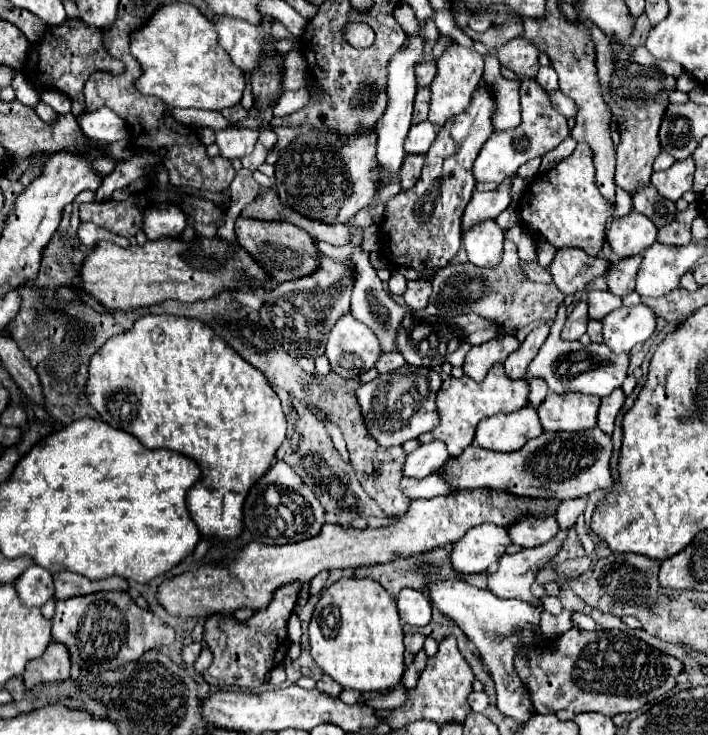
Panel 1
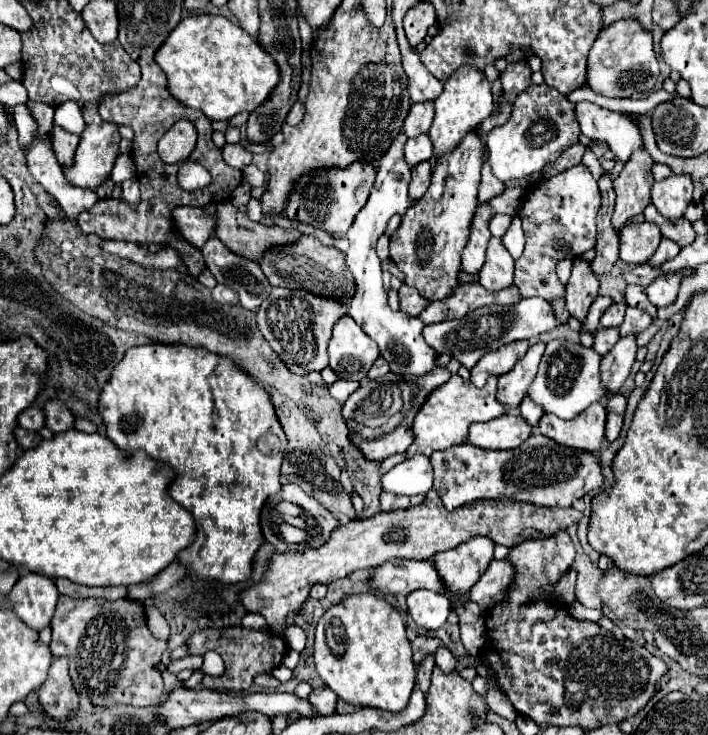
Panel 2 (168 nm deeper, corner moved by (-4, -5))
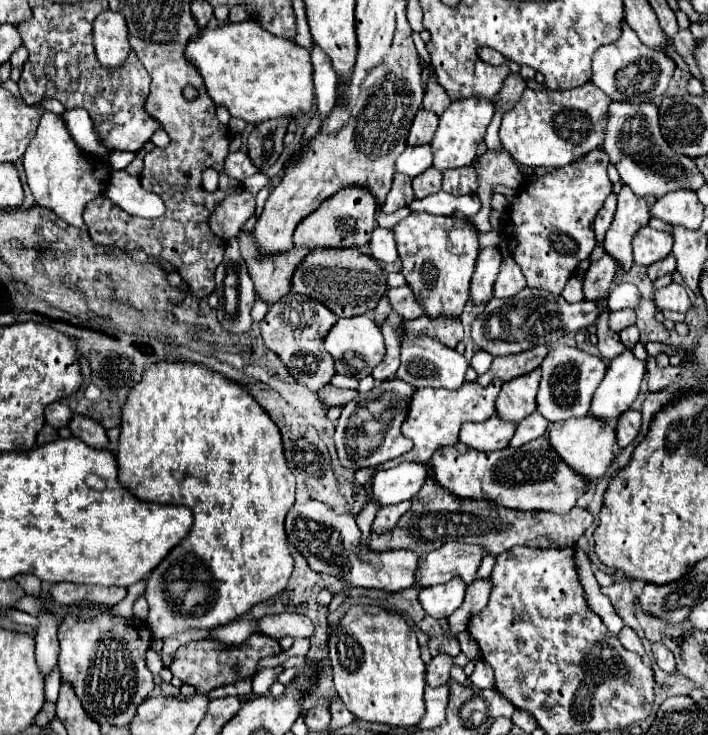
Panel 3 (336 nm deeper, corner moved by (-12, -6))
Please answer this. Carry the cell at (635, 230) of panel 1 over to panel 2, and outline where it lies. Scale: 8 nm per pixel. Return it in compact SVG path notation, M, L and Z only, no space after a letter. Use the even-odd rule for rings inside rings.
M630 223L620 231L620 259L628 265L642 265L654 255L660 239L660 229L654 223Z

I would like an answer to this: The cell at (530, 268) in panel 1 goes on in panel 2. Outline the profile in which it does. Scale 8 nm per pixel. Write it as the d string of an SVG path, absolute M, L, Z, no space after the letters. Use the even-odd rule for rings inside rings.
M580 163L568 171L562 171L546 181L540 181L532 189L528 189L524 203L518 211L522 219L522 229L526 235L526 249L520 259L516 259L514 285L518 287L522 297L544 297L546 301L554 301L556 297L564 297L564 285L556 277L556 263L560 259L574 259L584 251L596 245L596 213L600 209L600 189L592 173Z

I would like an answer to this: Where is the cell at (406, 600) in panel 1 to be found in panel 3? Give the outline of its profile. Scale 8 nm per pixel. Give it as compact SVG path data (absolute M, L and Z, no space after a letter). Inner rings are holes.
M450 580L450 584L444 586L438 584L438 586L422 588L418 598L422 608L432 618L446 620L464 602L464 592L466 592L466 584L462 580Z

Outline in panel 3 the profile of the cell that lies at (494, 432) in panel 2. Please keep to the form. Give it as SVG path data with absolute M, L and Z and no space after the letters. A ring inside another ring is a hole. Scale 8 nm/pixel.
M492 416L480 424L474 422L464 424L460 430L460 442L482 452L502 450L510 444L514 432L516 432L514 422L502 420L500 416Z

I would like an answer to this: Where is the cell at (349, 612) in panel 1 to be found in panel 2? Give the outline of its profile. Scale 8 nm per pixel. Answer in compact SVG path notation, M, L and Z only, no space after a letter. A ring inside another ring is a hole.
M358 593L344 597L338 605L330 607L316 627L314 639L314 663L320 679L344 701L354 707L376 707L398 713L408 705L410 693L416 681L416 669L412 661L410 641L400 613L382 597L374 593Z

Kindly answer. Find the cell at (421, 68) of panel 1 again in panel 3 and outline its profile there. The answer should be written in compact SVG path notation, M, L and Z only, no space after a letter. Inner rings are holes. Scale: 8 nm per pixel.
M428 72L428 76L426 76L426 94L424 94L422 108L432 110L436 114L442 114L448 108L448 104L450 104L450 96L444 92L440 82L436 80L436 74Z

